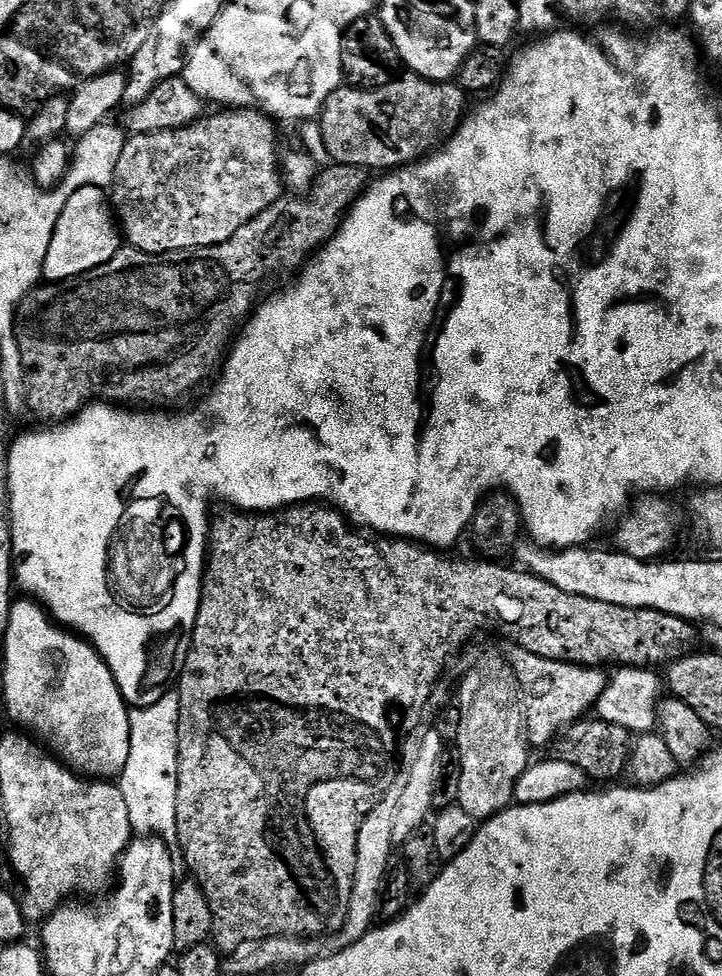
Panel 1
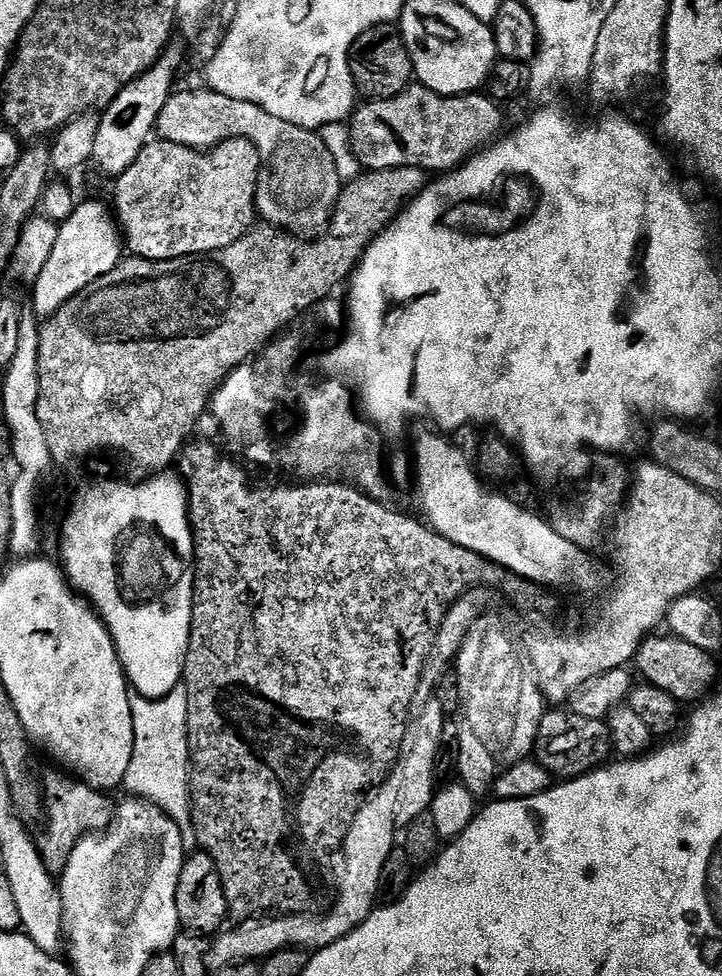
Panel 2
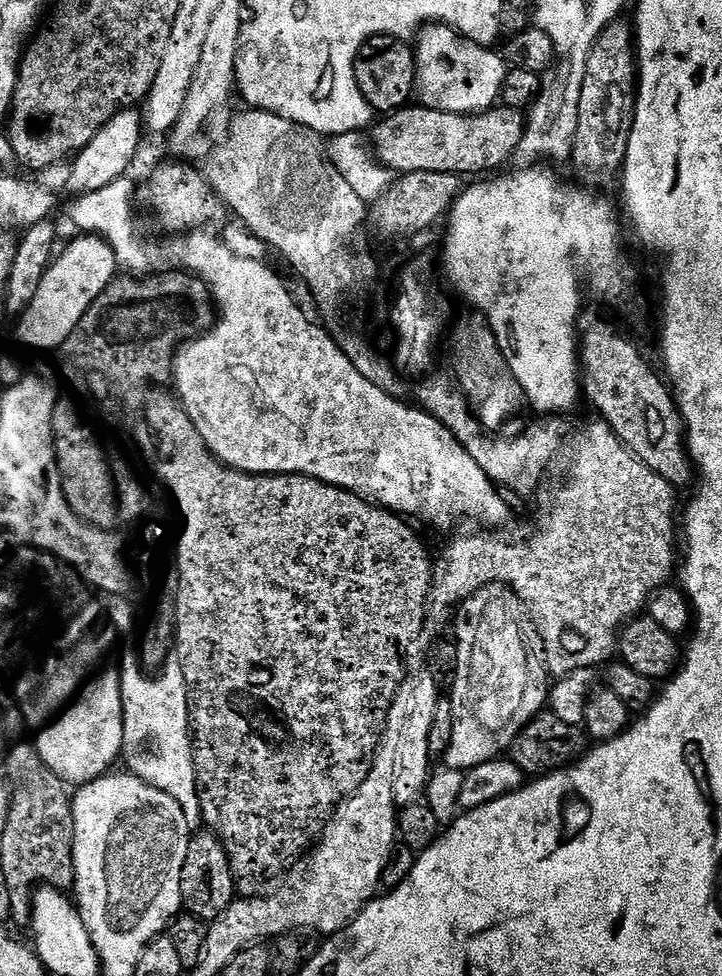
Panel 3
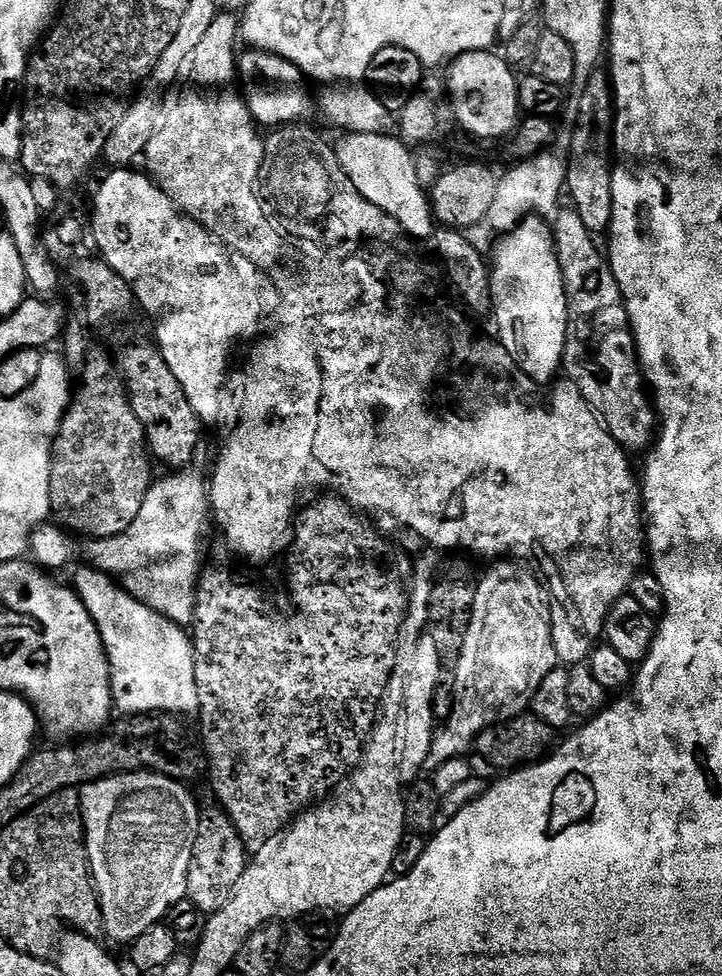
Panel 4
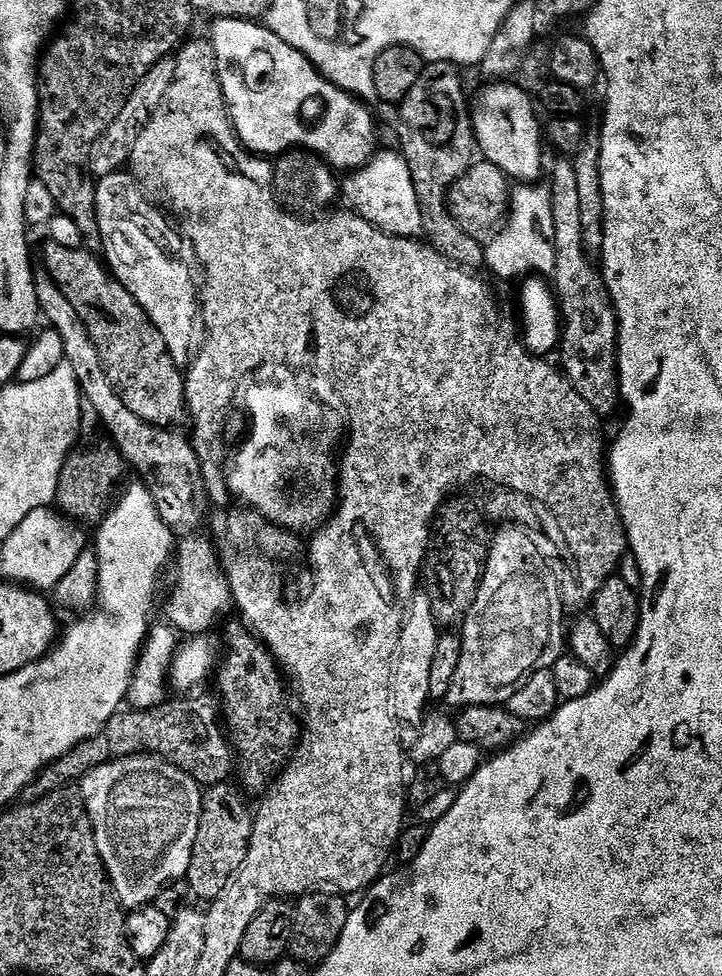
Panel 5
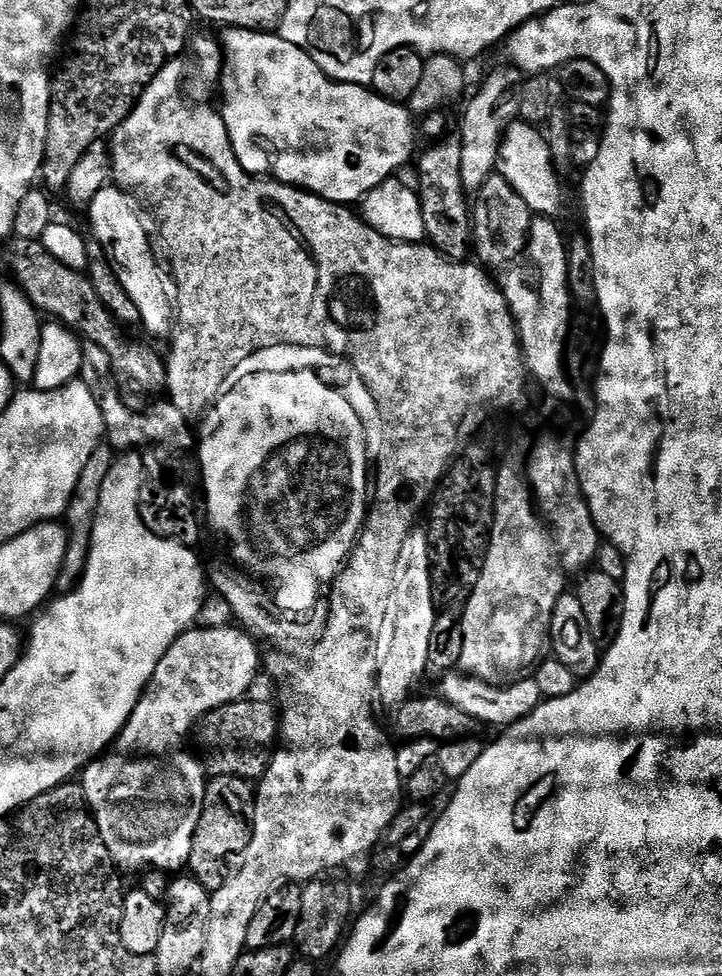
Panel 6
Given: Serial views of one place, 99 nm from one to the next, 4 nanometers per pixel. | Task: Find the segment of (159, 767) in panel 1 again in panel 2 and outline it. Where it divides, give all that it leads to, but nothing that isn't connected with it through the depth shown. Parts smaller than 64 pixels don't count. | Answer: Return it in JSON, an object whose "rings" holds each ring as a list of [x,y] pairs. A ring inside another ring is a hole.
{"rings":[[[178,687],[160,700],[148,700],[144,696],[130,695],[130,710],[134,718],[134,758],[130,758],[130,770],[126,770],[123,787],[129,788],[137,799],[147,800],[158,806],[179,826],[185,853],[199,847],[191,814],[192,786],[190,783],[190,761],[188,758],[188,693]]]}

